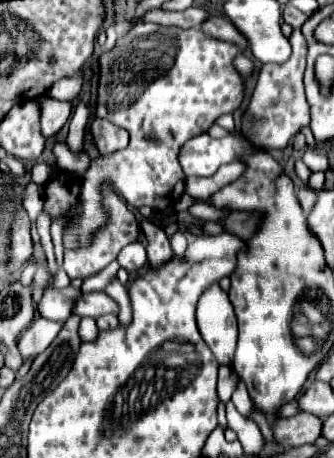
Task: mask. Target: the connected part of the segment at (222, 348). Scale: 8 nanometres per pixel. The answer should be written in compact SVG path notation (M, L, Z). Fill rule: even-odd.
M219 284L207 288L207 292L199 298L197 326L217 362L231 366L237 342L237 320L233 304Z

